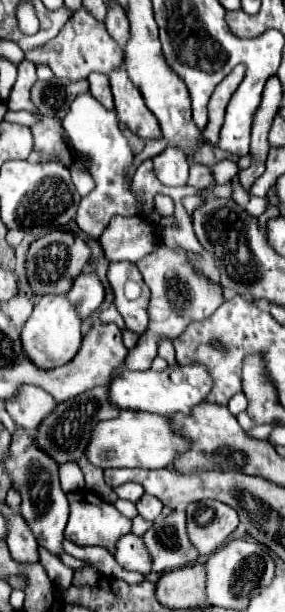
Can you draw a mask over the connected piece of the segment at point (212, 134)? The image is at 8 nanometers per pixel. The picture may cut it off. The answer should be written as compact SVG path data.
M235 66L231 74L227 74L223 78L223 82L215 88L211 100L209 100L209 122L207 128L203 130L203 138L209 140L211 144L219 142L219 128L223 124L223 114L227 108L229 98L233 96L233 92L237 90L237 86L243 82L245 76L245 66Z

